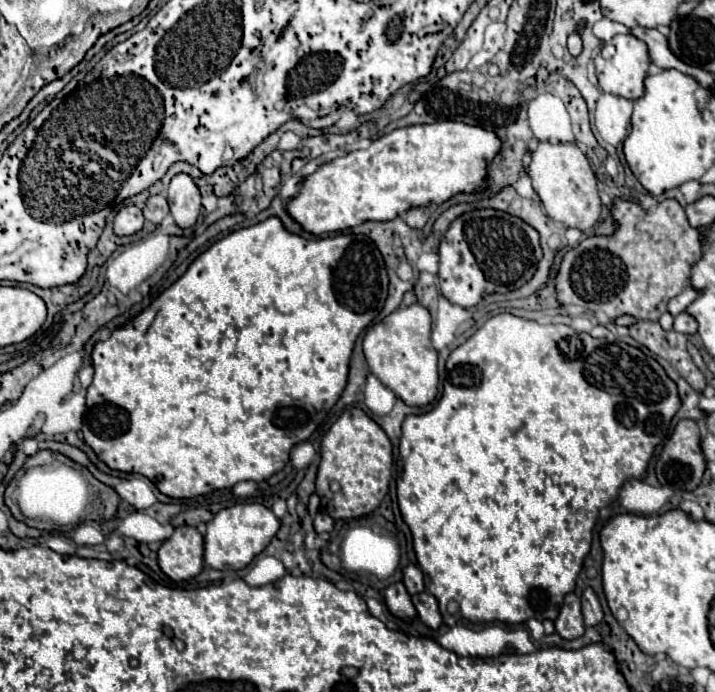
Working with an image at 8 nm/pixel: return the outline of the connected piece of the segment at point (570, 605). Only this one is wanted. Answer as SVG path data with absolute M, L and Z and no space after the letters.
M575 593L565 595L565 603L559 611L555 621L555 629L563 639L577 639L585 633L583 613L581 613L581 599Z

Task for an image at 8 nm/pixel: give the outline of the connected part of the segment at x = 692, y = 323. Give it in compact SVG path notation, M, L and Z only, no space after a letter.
M679 313L677 317L675 317L675 323L673 323L673 329L675 331L679 331L679 333L689 333L689 335L693 335L693 333L697 333L697 321L689 315L689 313Z

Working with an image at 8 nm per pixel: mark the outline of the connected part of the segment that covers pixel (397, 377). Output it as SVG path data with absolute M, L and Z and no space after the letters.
M423 305L401 307L375 323L363 337L363 353L371 373L405 405L425 407L437 397L437 351L431 345L431 315Z

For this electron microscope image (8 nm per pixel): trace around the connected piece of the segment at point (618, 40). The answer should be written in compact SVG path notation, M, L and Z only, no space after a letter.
M631 33L615 35L613 45L617 47L613 59L605 61L601 55L595 57L599 87L605 93L619 95L631 101L639 99L645 93L643 81L651 63L647 45Z

